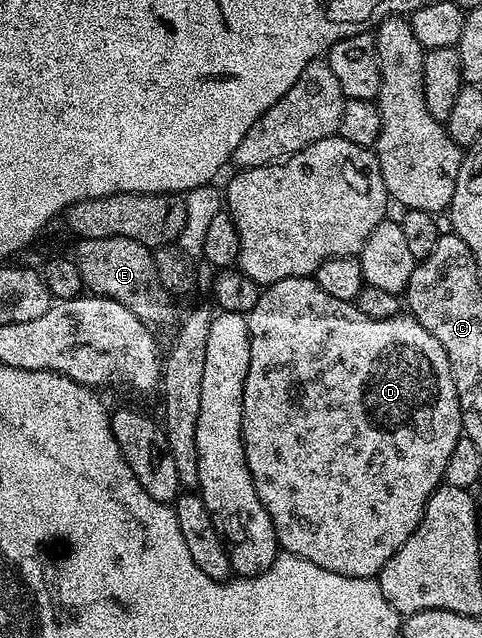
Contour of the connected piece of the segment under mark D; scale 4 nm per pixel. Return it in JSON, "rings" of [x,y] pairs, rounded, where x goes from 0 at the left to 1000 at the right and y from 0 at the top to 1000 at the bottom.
{"rings":[[[608,433],[606,436],[589,436],[571,445],[550,447],[537,456],[531,480],[523,480],[523,486],[510,495],[510,503],[515,505],[515,524],[519,525],[519,572],[515,574],[515,592],[506,599],[502,691],[506,693],[506,712],[515,724],[515,737],[523,743],[523,755],[531,762],[531,774],[539,781],[548,799],[556,799],[556,812],[564,812],[564,824],[573,831],[579,861],[614,868],[639,881],[656,881],[656,887],[672,887],[672,893],[689,893],[697,900],[714,900],[730,906],[782,904],[784,898],[793,895],[793,889],[805,881],[805,875],[813,875],[813,868],[822,868],[822,862],[830,862],[830,856],[838,856],[838,850],[846,850],[846,843],[855,843],[863,824],[871,824],[880,793],[888,787],[892,776],[909,766],[909,760],[923,754],[929,716],[938,712],[946,693],[963,682],[954,630],[946,618],[946,599],[938,592],[938,580],[929,574],[929,555],[921,555],[921,542],[913,542],[913,536],[905,536],[905,530],[896,530],[896,524],[888,524],[888,517],[880,517],[880,511],[871,511],[871,505],[863,505],[859,495],[828,492],[813,498],[763,498],[763,492],[755,492],[743,484],[741,475],[689,467],[689,461],[664,455],[658,442],[639,433]]]}

